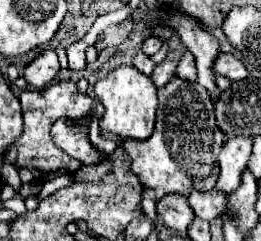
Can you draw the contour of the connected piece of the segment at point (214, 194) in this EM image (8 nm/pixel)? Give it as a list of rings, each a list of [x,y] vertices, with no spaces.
[[[209,190],[209,192],[191,192],[189,194],[189,206],[193,208],[195,216],[201,220],[213,220],[215,216],[223,214],[227,210],[227,194],[219,190]]]

